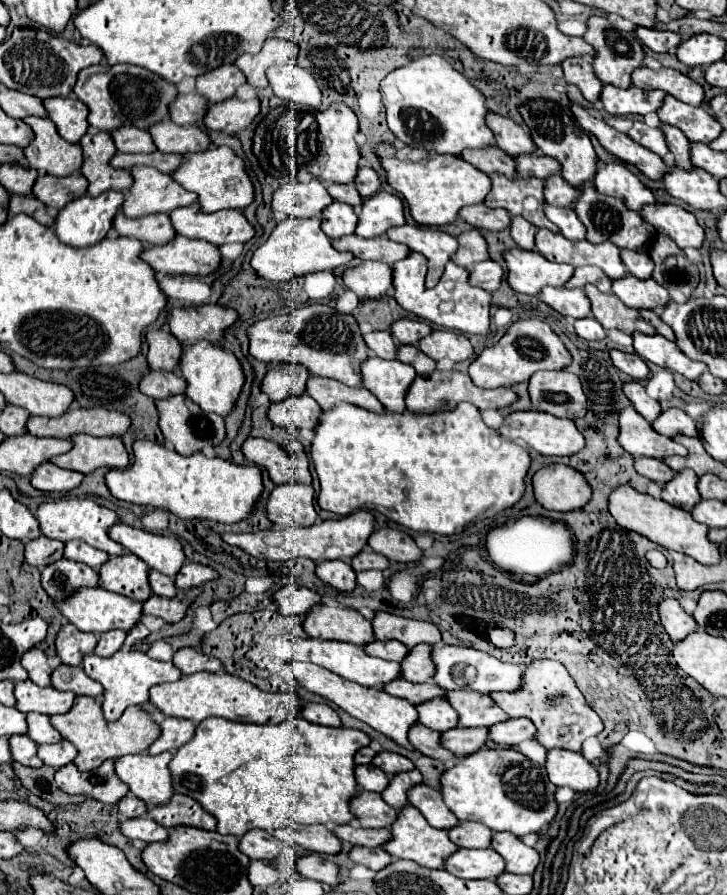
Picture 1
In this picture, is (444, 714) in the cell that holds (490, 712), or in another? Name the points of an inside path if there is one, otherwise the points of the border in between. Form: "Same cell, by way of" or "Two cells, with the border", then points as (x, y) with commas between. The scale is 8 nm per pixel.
Two cells, with the border (447, 699), (449, 701), (449, 704), (451, 704), (451, 706), (453, 706), (453, 708), (459, 713), (460, 727)

